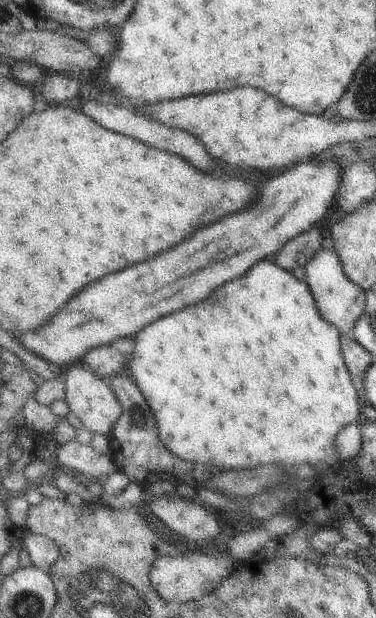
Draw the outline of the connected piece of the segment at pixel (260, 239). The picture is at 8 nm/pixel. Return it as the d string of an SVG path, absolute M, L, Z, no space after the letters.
M330 156L307 160L282 178L274 178L260 190L260 200L250 210L228 216L194 238L162 252L154 260L132 266L104 282L96 282L92 290L84 290L56 322L44 330L26 334L24 346L57 365L69 369L83 364L88 353L100 346L112 346L120 338L136 337L160 318L184 310L206 300L220 286L246 276L259 262L278 254L292 238L312 230L337 196L342 172L342 160Z

